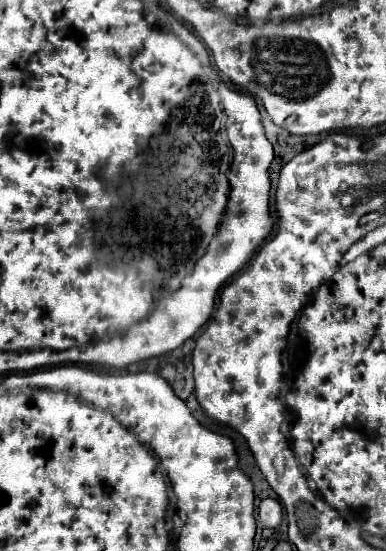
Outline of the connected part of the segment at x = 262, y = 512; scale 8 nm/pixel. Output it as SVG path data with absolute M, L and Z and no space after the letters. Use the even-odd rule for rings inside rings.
M262 499L258 507L258 519L264 527L276 529L282 521L282 505L278 499Z

